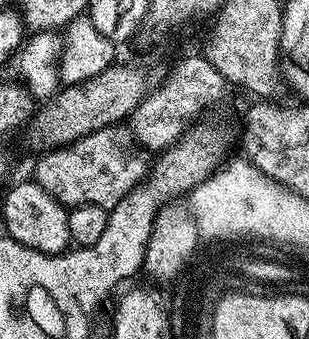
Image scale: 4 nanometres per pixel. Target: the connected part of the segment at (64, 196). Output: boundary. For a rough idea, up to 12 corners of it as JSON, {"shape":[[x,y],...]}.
{"shape":[[112,128],[40,154],[66,207],[111,210],[147,176]]}

